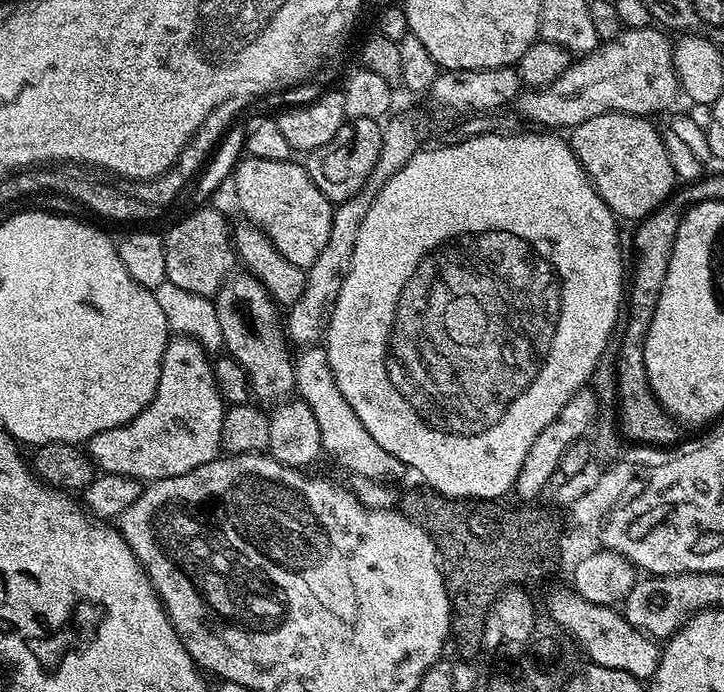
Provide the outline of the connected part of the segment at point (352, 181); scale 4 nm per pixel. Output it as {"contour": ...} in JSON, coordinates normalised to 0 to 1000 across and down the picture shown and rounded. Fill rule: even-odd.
{"contour":[[[494,171],[477,172],[474,182],[450,205],[450,211],[439,211],[439,217],[424,221],[417,236],[424,243],[434,269],[445,275],[445,280],[460,296],[489,286],[500,275],[500,269],[514,256],[517,240],[522,234],[522,223],[528,217],[528,194],[530,186],[525,173]]]}

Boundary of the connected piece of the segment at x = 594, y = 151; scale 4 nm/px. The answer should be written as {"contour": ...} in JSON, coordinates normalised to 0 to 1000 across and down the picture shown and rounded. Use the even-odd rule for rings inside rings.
{"contour":[[[838,162],[809,171],[809,176],[787,191],[790,221],[837,298],[858,319],[892,316],[905,301],[913,301],[923,290],[936,266],[913,192],[906,192],[901,176],[876,165]]]}

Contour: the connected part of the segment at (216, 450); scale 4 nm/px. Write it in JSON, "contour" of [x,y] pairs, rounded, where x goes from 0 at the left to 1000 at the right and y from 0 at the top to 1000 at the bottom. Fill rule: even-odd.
{"contour":[[[239,484],[227,507],[218,564],[210,579],[178,613],[164,613],[152,621],[141,621],[141,627],[130,627],[120,636],[119,652],[134,678],[140,684],[169,685],[184,688],[195,697],[209,697],[257,685],[305,658],[304,634],[312,585],[298,556],[293,529],[290,510],[273,493],[262,490],[261,486]]]}

